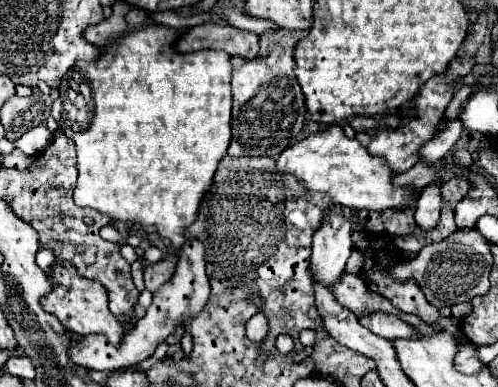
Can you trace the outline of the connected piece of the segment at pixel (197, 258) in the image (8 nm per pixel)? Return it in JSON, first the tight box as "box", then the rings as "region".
{"box":[70,240,210,370],"region":[[[186,240],[174,276],[154,294],[152,306],[146,310],[146,316],[136,322],[136,326],[124,336],[124,342],[116,348],[106,338],[100,336],[86,336],[80,342],[74,342],[70,348],[72,362],[88,368],[88,370],[122,370],[130,368],[154,354],[154,350],[182,324],[196,318],[208,302],[210,296],[210,280],[206,276],[206,256],[204,246],[200,240]]]}

